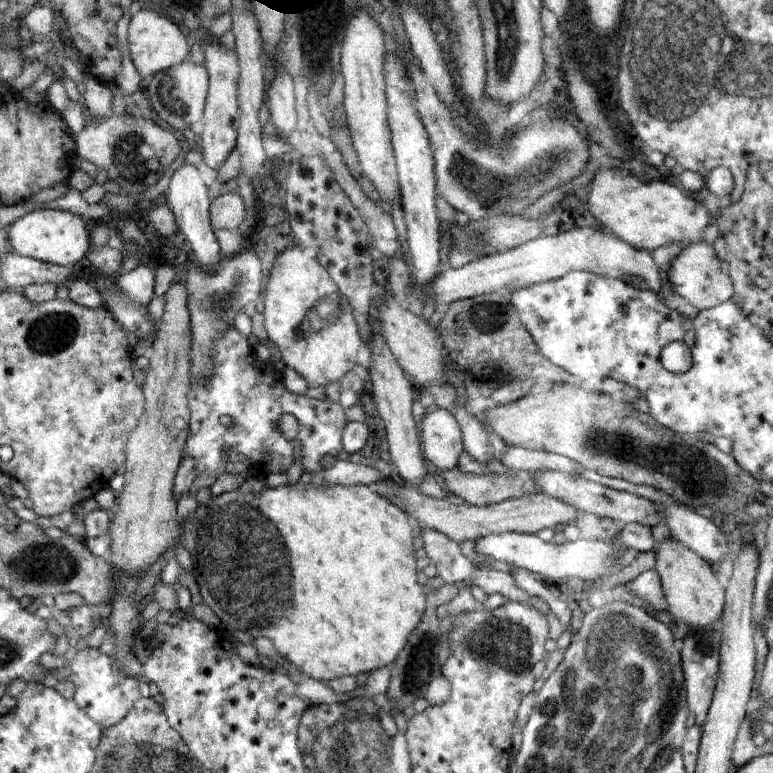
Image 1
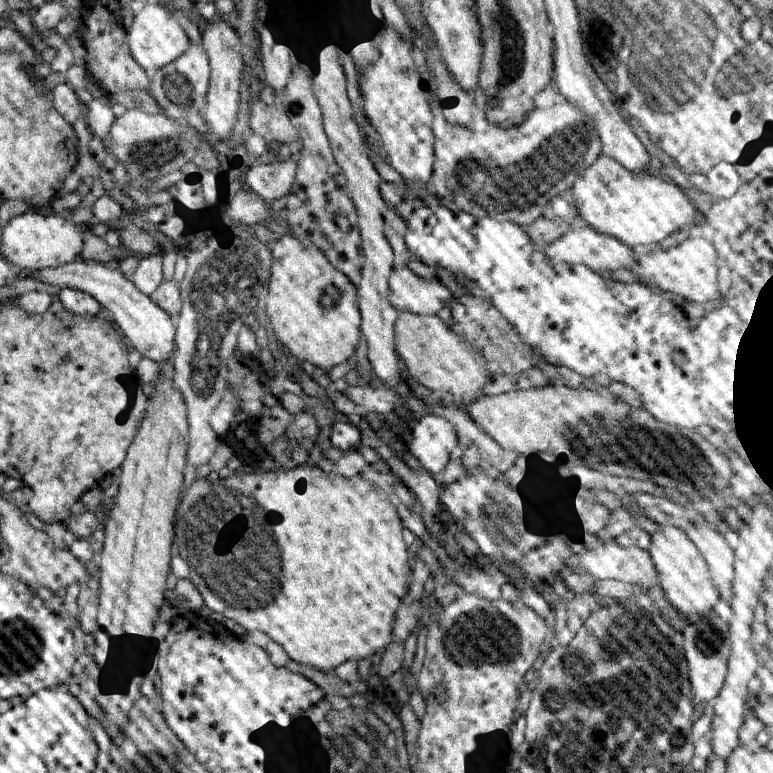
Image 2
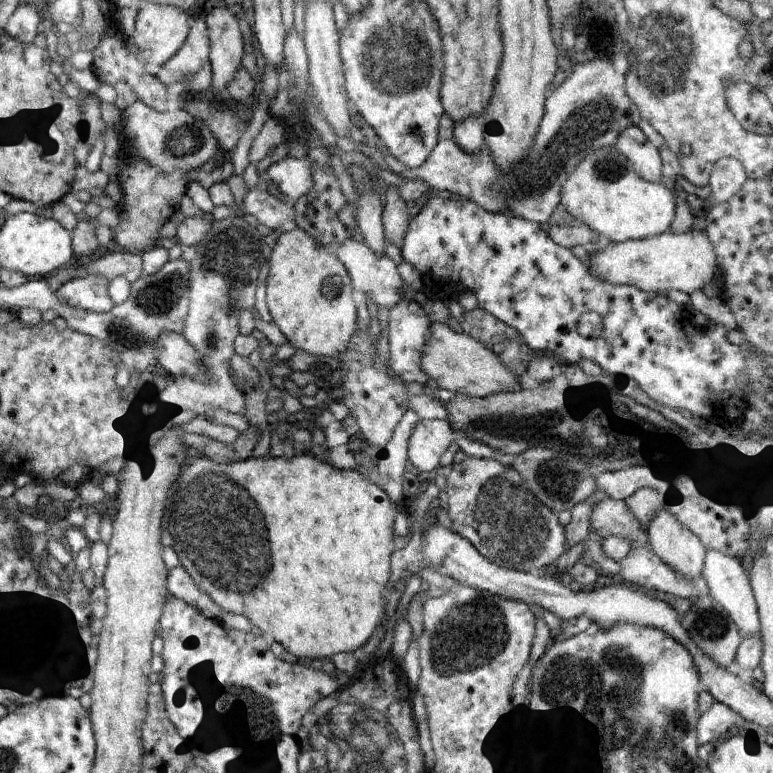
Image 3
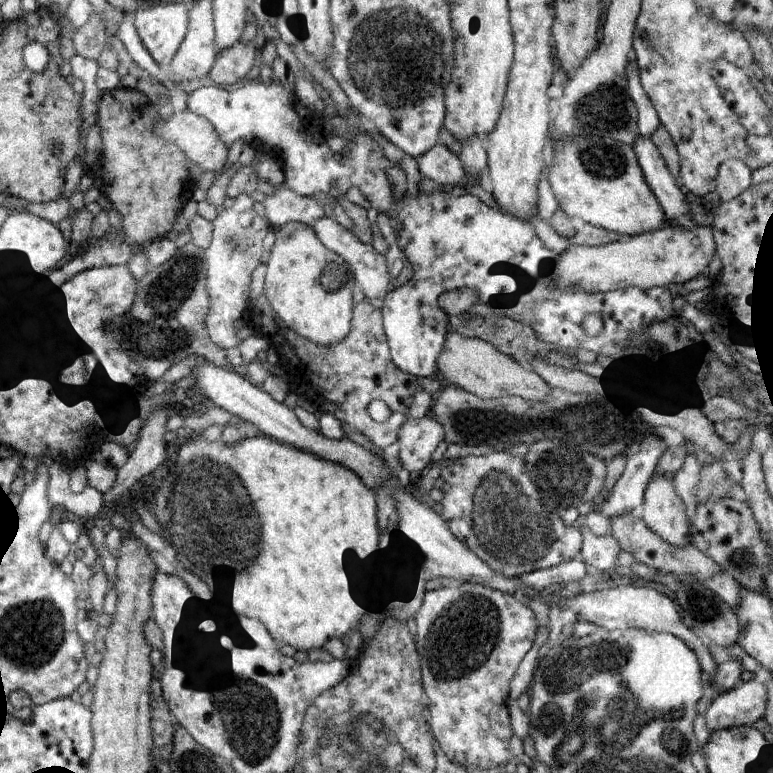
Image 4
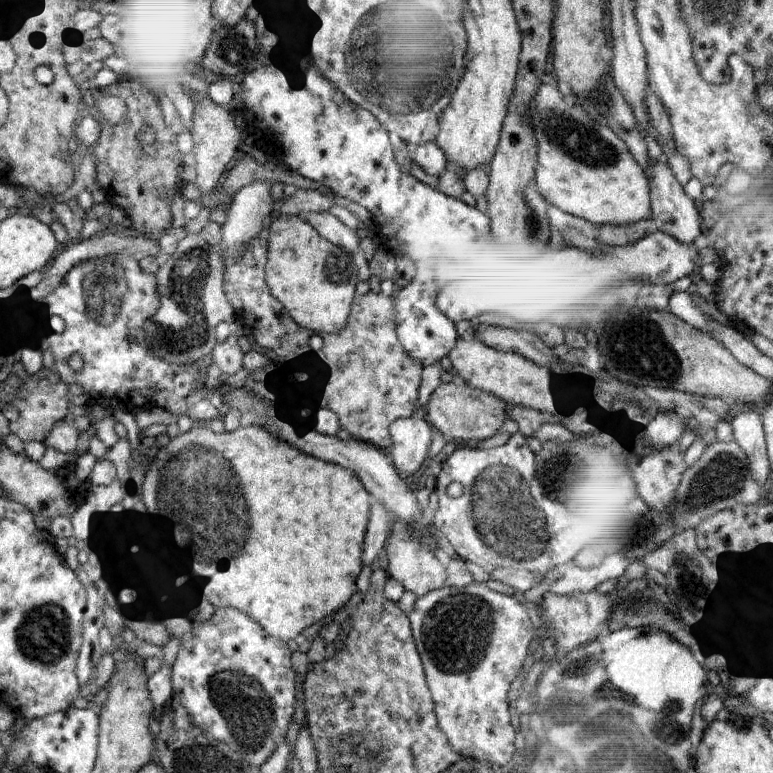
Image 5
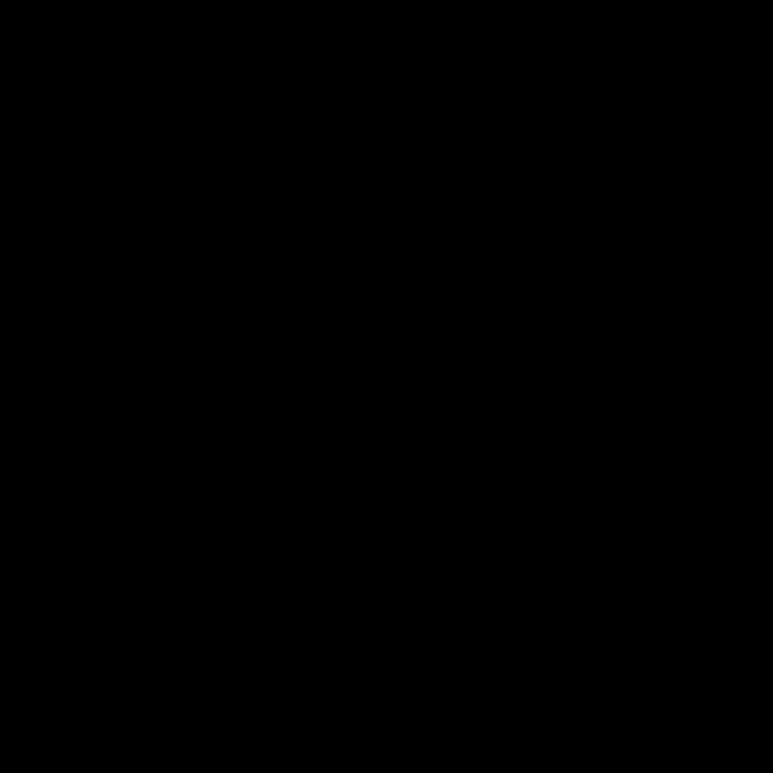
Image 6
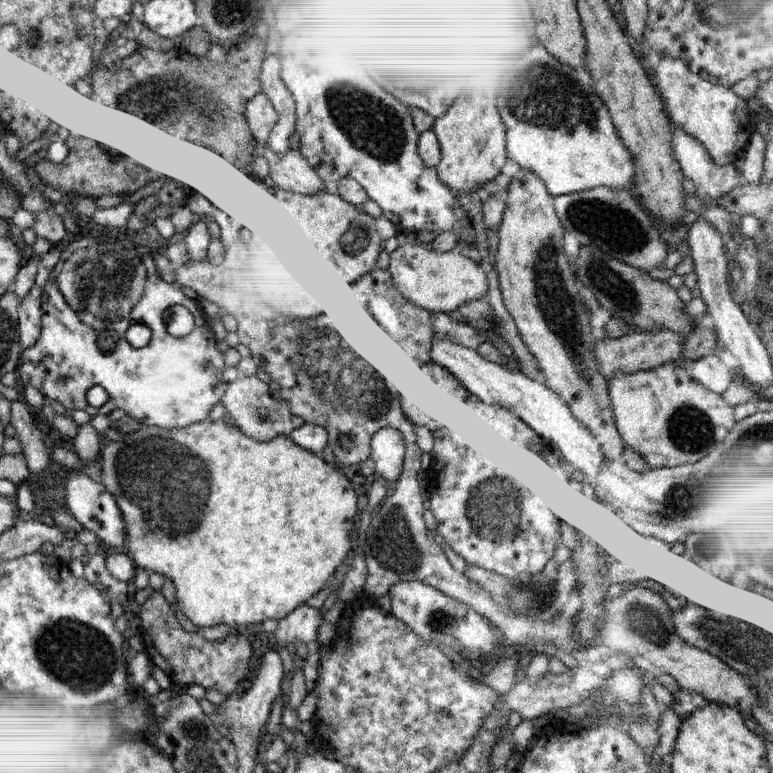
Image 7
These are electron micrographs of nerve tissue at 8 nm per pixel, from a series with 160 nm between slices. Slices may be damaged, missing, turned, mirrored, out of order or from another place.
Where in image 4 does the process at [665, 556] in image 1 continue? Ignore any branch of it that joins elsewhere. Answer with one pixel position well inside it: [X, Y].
[663, 511]

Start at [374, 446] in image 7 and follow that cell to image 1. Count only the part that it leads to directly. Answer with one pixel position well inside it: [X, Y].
[442, 444]

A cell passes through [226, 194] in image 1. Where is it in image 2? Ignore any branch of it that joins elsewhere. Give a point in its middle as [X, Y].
[246, 209]

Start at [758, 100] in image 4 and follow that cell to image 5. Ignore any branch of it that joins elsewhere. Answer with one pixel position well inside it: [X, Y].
[764, 2]

